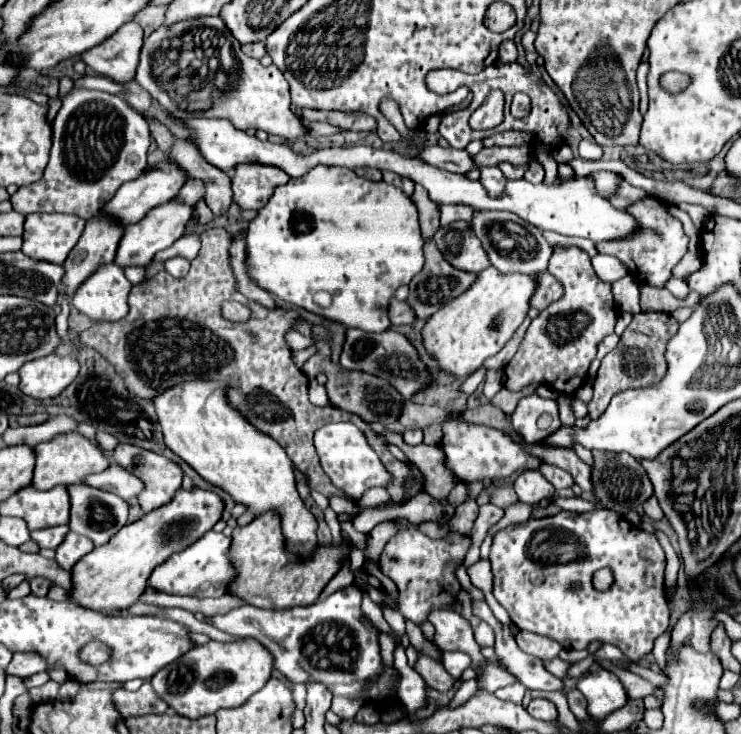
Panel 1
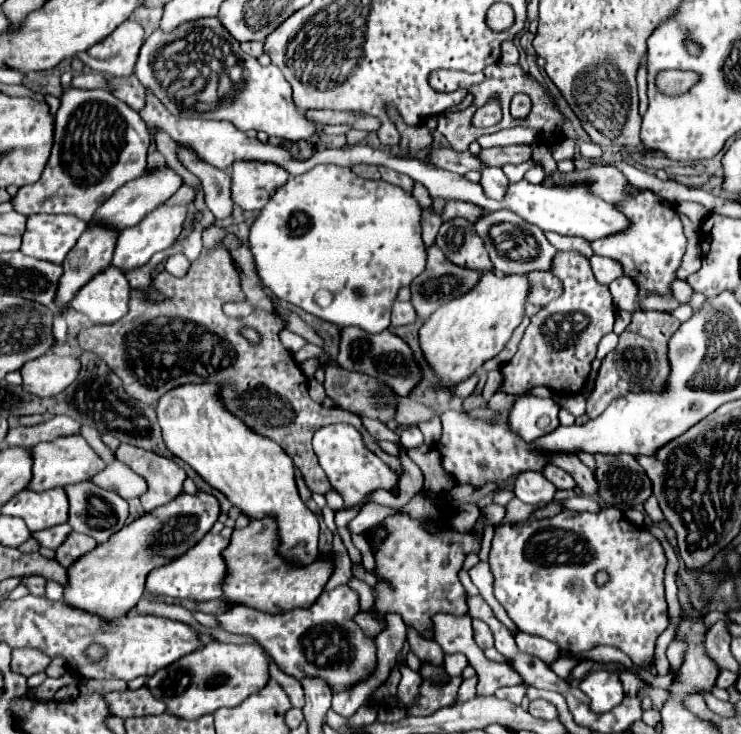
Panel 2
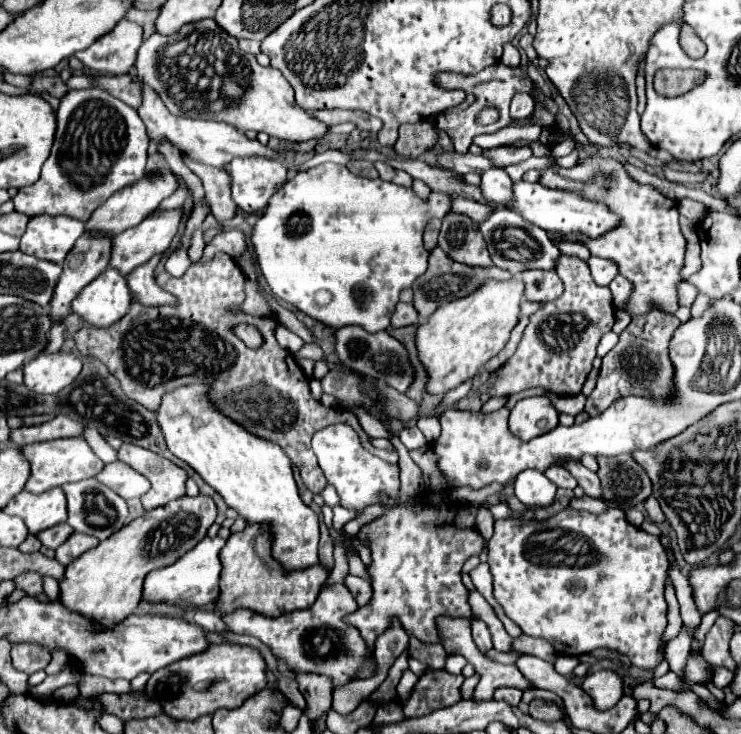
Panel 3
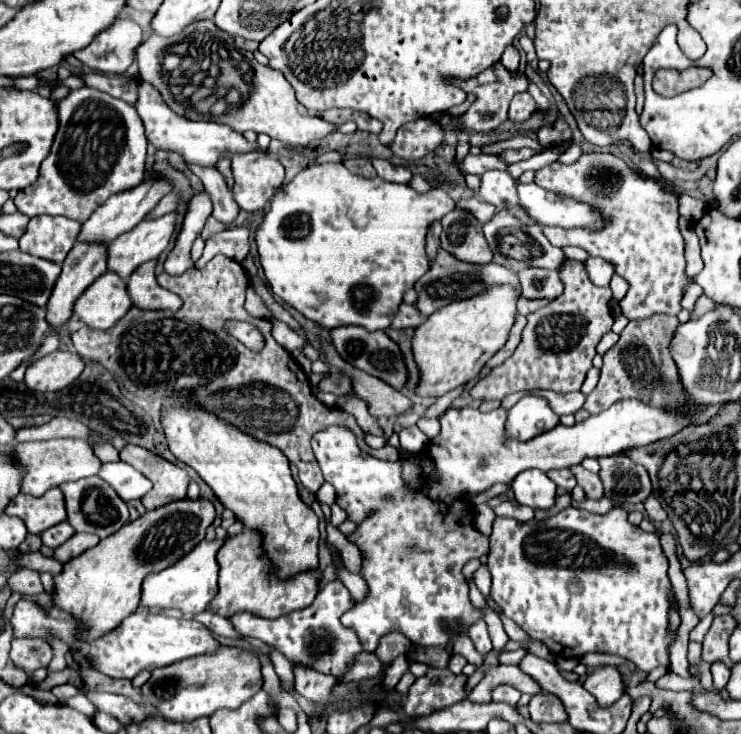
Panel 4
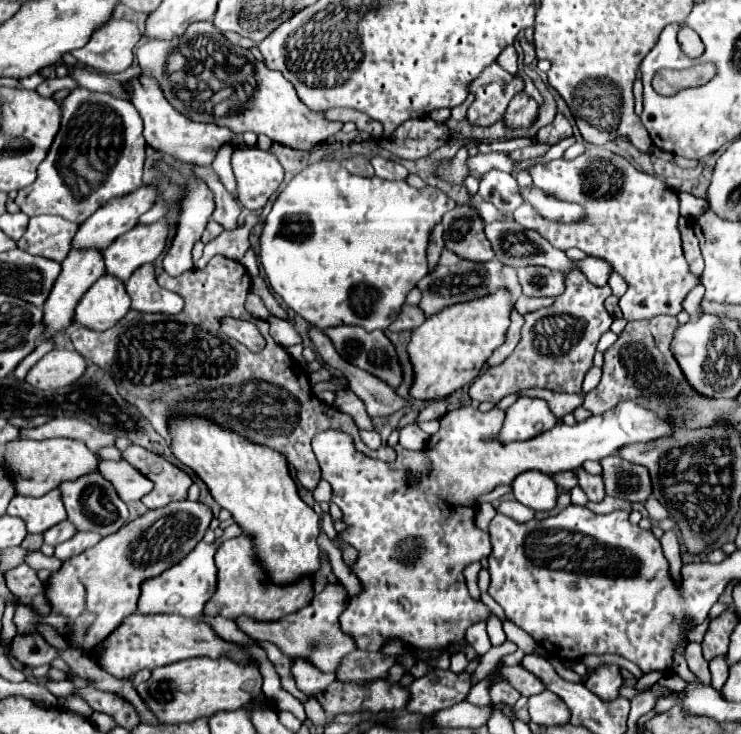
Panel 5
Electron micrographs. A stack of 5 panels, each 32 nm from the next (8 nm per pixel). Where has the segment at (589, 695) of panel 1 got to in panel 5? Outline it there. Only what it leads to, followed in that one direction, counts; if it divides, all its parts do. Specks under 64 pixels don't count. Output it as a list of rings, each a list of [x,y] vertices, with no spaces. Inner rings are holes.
[[[600,664],[592,670],[586,688],[592,688],[602,700],[614,700],[618,696],[618,688],[622,686],[622,674],[616,664]]]

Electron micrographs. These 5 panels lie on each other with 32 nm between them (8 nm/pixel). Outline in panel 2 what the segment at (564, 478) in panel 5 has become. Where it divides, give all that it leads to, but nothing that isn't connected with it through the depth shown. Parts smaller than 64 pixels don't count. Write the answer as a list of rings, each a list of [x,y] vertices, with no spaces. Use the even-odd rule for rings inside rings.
[[[554,464],[544,468],[542,472],[552,484],[556,484],[556,488],[576,488],[576,482],[572,480],[572,476],[568,472],[564,472],[562,468],[556,468]]]

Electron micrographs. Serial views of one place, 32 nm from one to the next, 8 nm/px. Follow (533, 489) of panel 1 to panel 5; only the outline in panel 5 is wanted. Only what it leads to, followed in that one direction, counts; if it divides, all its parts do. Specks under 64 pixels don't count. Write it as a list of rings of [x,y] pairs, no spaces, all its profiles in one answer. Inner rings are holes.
[[[536,470],[522,472],[514,480],[512,488],[514,488],[516,500],[532,508],[534,512],[550,512],[556,506],[556,500],[558,500],[556,482]]]

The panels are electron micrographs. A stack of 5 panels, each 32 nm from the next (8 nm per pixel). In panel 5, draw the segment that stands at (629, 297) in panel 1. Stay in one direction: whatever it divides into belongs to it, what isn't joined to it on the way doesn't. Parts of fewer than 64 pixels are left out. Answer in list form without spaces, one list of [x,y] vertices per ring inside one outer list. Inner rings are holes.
[[[612,272],[612,274],[610,274],[608,286],[612,288],[612,294],[614,294],[614,296],[618,296],[618,298],[620,298],[620,296],[626,292],[626,288],[628,288],[626,280],[624,280],[620,274],[616,274],[616,272]]]

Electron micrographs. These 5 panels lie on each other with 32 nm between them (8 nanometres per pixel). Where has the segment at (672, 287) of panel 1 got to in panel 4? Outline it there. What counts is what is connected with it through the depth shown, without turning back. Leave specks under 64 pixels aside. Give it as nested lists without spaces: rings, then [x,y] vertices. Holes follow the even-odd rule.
[[[694,284],[694,288],[688,288],[688,292],[684,294],[684,300],[682,300],[682,308],[686,308],[688,312],[694,312],[694,306],[696,306],[696,300],[702,296],[702,288],[698,284]]]

